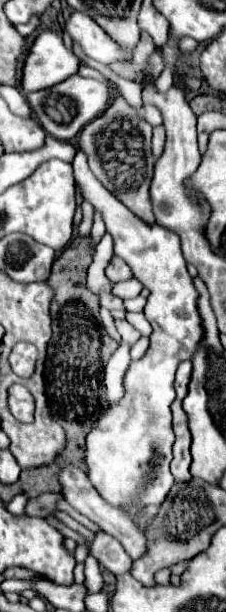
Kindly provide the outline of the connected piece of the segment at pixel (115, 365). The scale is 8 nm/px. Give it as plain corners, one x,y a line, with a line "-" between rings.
121,341
117,351
111,355
109,363
105,365
105,387
107,387
107,397
111,401
117,401
123,395
123,373
129,365
129,343

